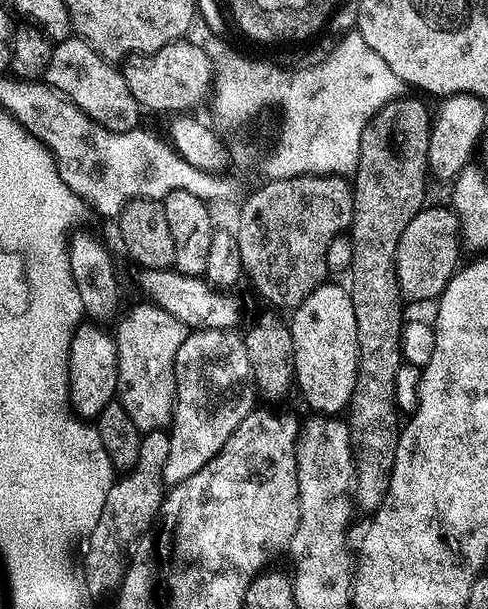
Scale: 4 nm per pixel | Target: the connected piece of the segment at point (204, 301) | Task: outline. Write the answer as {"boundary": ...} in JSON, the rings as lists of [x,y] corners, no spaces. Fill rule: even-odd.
{"boundary":[[[144,269],[139,275],[139,284],[148,295],[148,301],[172,314],[188,328],[198,330],[236,329],[243,316],[243,302],[234,291],[216,289],[204,277],[183,276],[174,269]]]}

